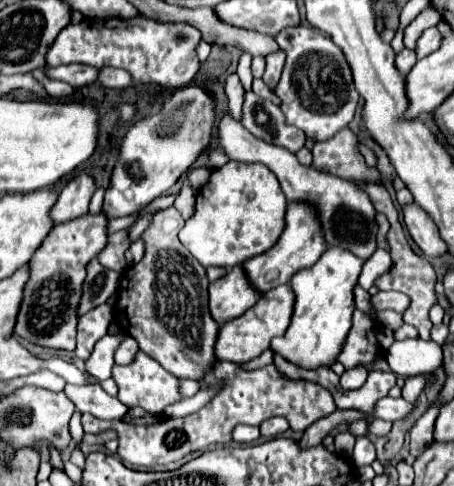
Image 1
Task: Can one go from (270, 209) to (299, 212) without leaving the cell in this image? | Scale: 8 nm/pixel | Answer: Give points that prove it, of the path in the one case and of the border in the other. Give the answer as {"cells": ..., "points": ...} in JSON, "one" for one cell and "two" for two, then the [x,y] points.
{"cells":"two","points":[[242,266],[244,261],[265,253],[278,242],[285,227],[285,214],[288,203]]}

